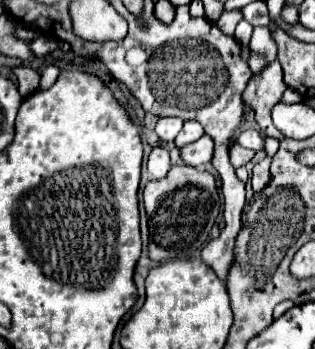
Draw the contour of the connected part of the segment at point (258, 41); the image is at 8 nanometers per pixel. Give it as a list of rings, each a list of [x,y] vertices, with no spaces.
[[[254,28],[252,40],[250,40],[250,50],[256,54],[262,54],[268,64],[272,62],[272,52],[276,52],[276,42],[272,40],[268,28]]]

